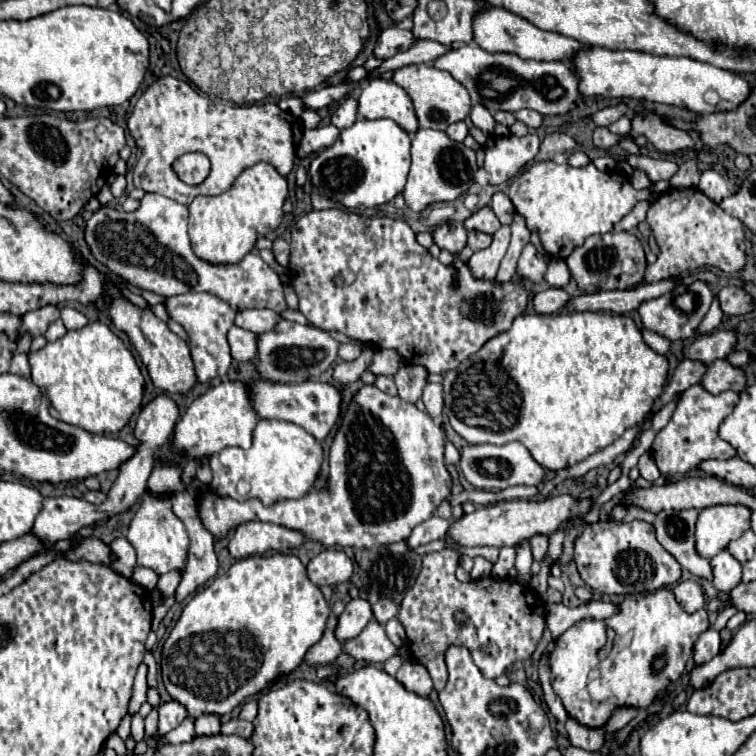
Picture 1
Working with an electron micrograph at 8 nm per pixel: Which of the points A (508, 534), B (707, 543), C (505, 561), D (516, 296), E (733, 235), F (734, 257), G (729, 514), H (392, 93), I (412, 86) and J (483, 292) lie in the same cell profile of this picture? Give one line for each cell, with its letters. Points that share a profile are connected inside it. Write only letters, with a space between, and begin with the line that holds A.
A
B G
C
D J
E F
H
I

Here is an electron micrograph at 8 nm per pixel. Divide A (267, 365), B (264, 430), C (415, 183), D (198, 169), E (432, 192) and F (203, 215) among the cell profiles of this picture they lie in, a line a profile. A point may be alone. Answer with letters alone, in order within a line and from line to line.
A
B
C E
D
F

